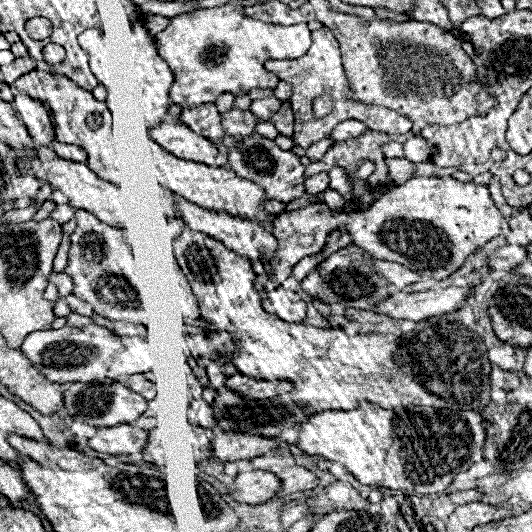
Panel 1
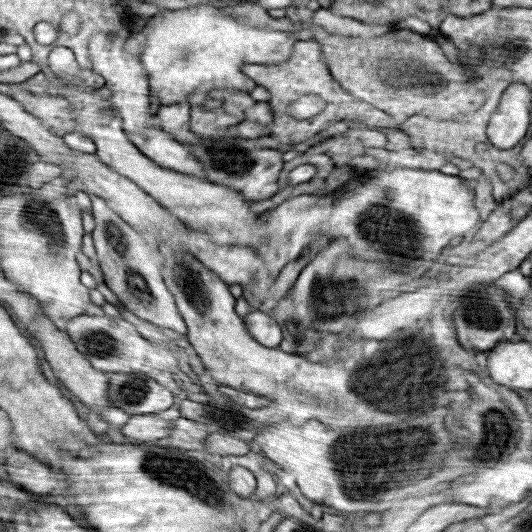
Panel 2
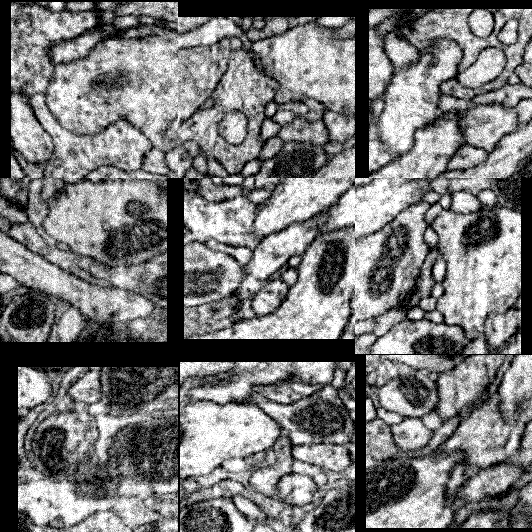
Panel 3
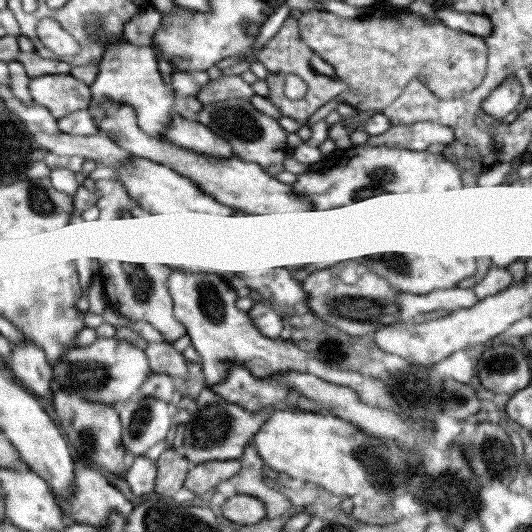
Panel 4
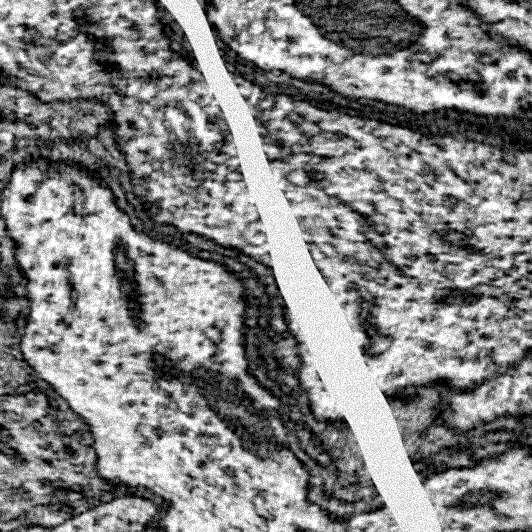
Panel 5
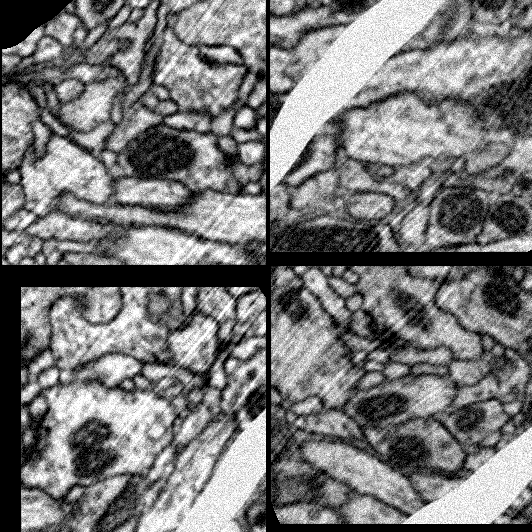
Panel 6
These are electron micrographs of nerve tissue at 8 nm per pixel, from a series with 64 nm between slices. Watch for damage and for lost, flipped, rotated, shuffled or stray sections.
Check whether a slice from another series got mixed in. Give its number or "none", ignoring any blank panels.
5

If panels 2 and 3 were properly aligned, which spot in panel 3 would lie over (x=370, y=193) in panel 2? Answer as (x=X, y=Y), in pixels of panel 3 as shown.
(x=154, y=210)

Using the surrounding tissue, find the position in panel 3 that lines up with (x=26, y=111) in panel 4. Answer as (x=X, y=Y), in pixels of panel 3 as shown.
(x=518, y=143)

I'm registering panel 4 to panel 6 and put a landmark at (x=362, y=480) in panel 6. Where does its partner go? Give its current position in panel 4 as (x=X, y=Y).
(x=42, y=462)

